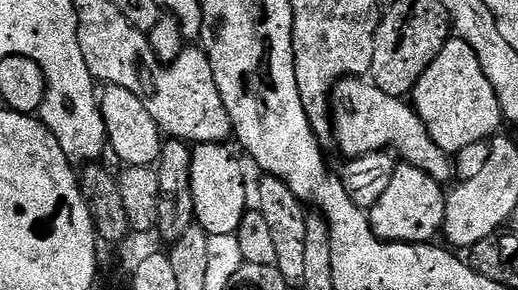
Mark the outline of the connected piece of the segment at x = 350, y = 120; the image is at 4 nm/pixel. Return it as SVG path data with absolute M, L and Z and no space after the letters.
M367 77L345 78L339 86L334 87L332 90L332 121L334 146L345 154L345 159L361 158L370 152L387 150L395 152L407 165L422 168L422 172L426 172L434 181L441 184L451 183L457 177L453 155L442 152L442 148L438 148L438 144L432 142L426 124L416 115L411 105L404 98L386 96L386 92L382 92L382 88L378 88L375 82Z

